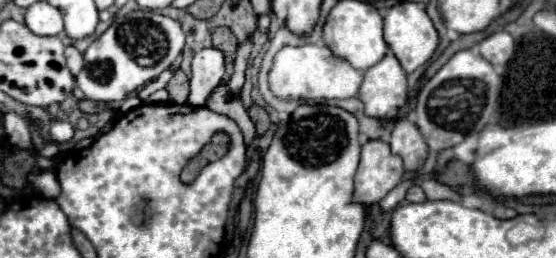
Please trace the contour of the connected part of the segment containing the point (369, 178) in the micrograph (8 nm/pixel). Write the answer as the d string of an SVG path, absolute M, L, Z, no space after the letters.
M372 139L362 147L360 167L354 177L354 201L372 205L382 201L404 177L404 163L390 151L390 145Z

